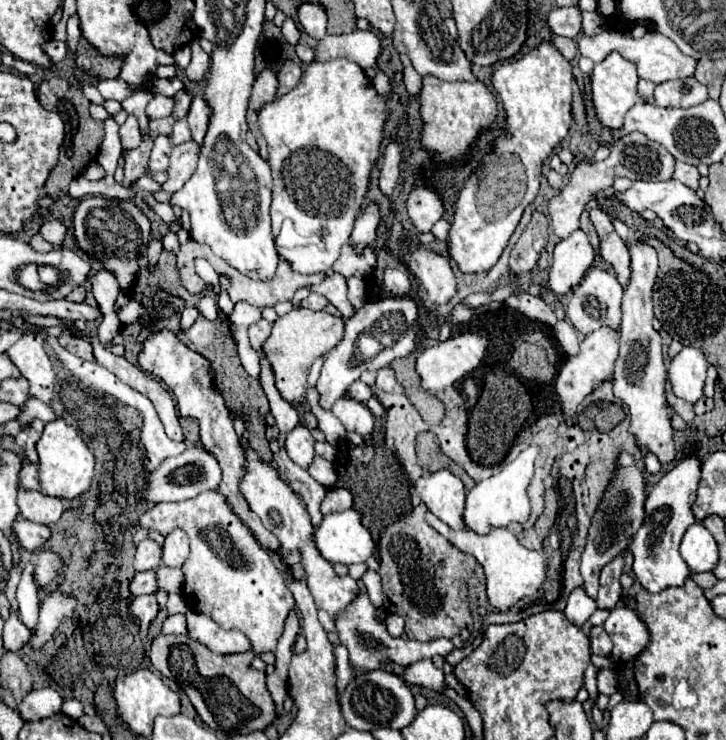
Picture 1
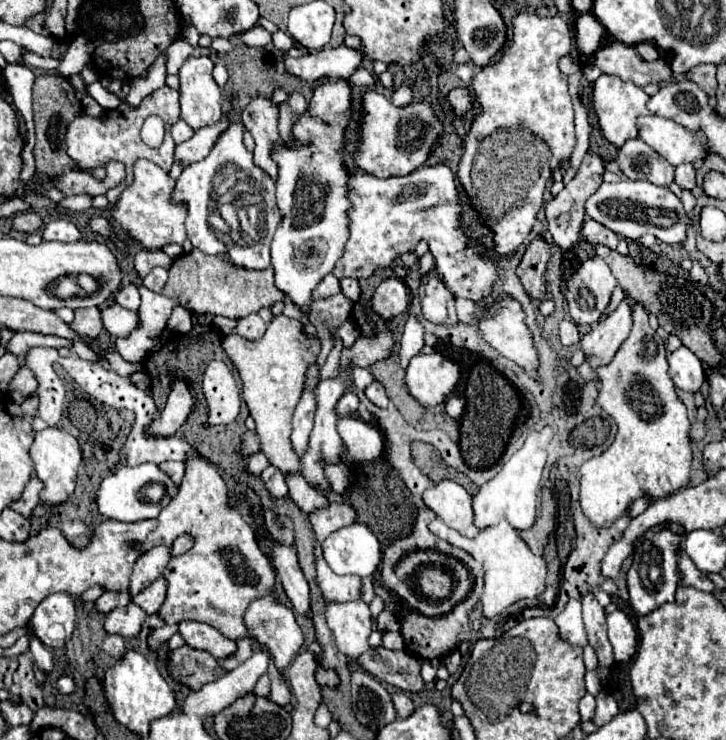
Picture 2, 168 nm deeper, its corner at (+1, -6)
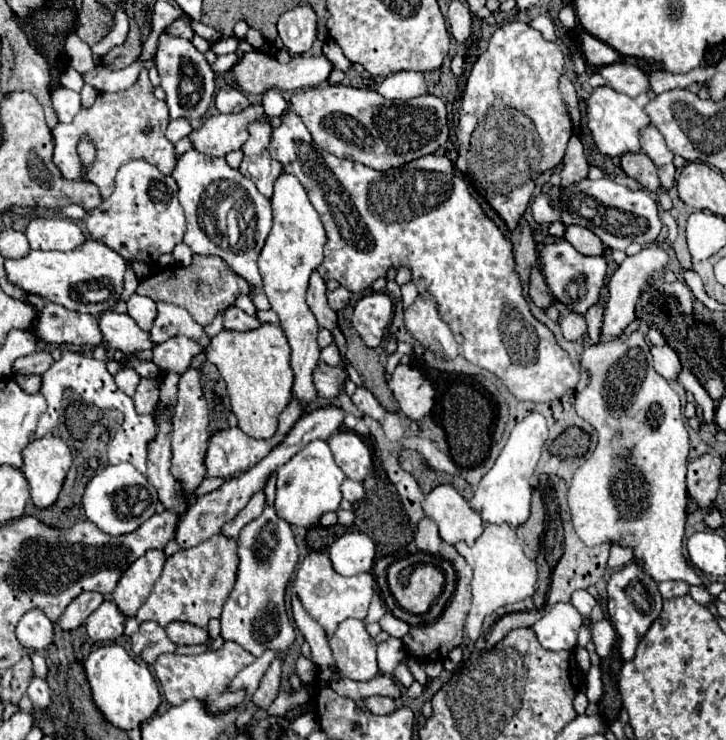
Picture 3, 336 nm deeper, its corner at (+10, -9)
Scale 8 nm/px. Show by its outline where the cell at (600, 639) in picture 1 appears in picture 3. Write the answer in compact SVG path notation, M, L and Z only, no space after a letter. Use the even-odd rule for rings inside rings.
M592 643L586 645L586 651L590 653L590 669L586 673L586 695L588 701L596 703L602 697L602 673L600 673L600 657Z

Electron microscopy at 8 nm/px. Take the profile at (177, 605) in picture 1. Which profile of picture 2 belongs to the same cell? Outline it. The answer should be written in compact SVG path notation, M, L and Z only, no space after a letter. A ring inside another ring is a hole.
M178 625L161 626L161 628L155 628L151 634L149 634L149 638L147 638L147 646L149 646L149 650L159 650L163 644L167 644L169 642L169 638L178 631Z

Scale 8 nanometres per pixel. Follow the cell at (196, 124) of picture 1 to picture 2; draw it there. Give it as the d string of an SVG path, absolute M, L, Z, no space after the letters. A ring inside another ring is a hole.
M189 56L179 68L181 118L193 128L221 120L221 88L213 80L215 62L209 56Z

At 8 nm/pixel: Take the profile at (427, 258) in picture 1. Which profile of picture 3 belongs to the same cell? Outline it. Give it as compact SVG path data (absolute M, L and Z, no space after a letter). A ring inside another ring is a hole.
M430 293L426 295L418 295L418 299L404 311L404 319L406 319L406 329L422 343L426 345L426 349L438 353L438 357L446 357L446 359L452 359L458 355L458 343L454 341L454 333L450 331L450 327L442 321L442 317L438 315L438 307L436 307L436 301Z

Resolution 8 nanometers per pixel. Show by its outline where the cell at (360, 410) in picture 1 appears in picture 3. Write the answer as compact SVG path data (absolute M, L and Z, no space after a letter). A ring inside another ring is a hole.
M340 429L328 439L328 445L334 453L336 465L346 473L346 477L364 481L372 467L372 453L364 439L354 431Z

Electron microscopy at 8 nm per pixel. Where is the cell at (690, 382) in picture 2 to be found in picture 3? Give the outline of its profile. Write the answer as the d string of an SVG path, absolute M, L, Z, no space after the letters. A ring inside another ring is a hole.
M668 345L664 347L650 347L650 353L654 357L654 369L666 379L666 381L676 381L678 373L682 371L682 363L676 355L676 351Z

